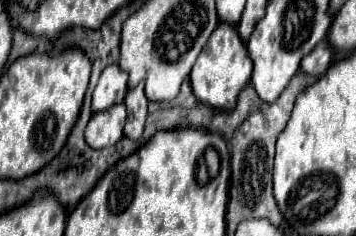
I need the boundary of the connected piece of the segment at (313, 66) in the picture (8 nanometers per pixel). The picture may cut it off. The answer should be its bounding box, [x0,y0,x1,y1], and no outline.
[301,39,333,75]

